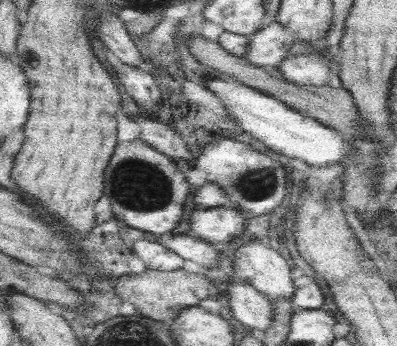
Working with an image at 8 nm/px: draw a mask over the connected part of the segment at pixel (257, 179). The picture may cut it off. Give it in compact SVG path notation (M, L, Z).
M219 138L207 142L199 154L192 159L191 167L205 174L205 182L198 186L193 194L196 210L215 207L233 207L245 214L244 218L261 216L271 212L280 204L285 194L285 172L279 162L269 156L253 150L243 142L235 142L231 138Z

